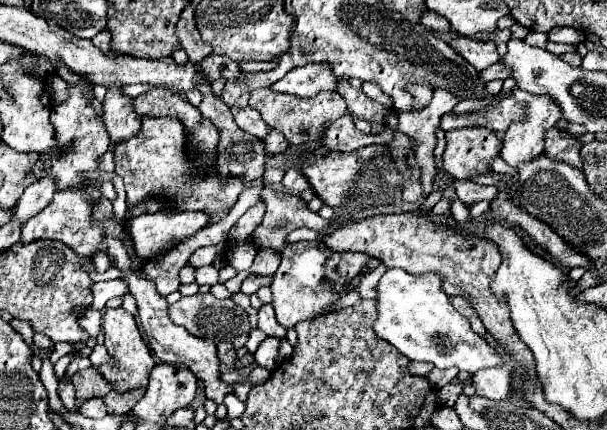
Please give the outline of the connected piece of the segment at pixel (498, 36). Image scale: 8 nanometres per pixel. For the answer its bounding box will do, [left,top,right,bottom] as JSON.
[470,29,510,56]

